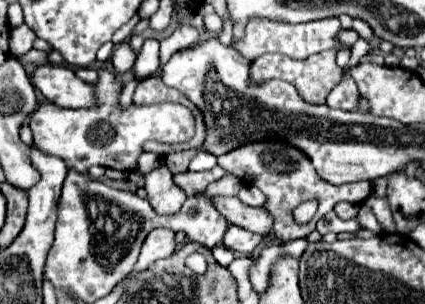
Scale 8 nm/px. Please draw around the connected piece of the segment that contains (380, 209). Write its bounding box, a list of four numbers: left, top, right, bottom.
[363,196,399,234]

